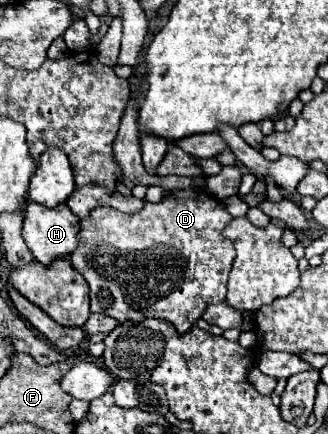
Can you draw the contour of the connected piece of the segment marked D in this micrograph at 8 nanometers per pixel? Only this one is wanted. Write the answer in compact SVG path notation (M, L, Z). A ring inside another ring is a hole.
M173 190L173 192L167 192L165 198L159 202L159 204L151 204L151 202L145 202L145 208L135 212L135 214L125 214L125 212L119 212L115 208L107 208L107 206L99 206L95 208L87 220L81 220L81 232L79 232L79 246L75 252L71 252L69 260L71 260L71 266L83 274L83 278L87 280L89 288L91 288L91 312L101 312L101 314L107 314L107 316L113 316L117 318L119 322L125 322L125 320L131 320L135 324L143 322L145 318L163 318L167 322L171 322L181 334L187 332L199 318L201 314L205 312L205 308L209 304L219 304L225 300L225 294L227 294L227 278L229 278L229 270L231 270L231 264L235 260L235 248L231 244L231 240L225 240L223 236L223 228L231 222L231 214L225 210L225 206L211 198L207 192L203 190Z

